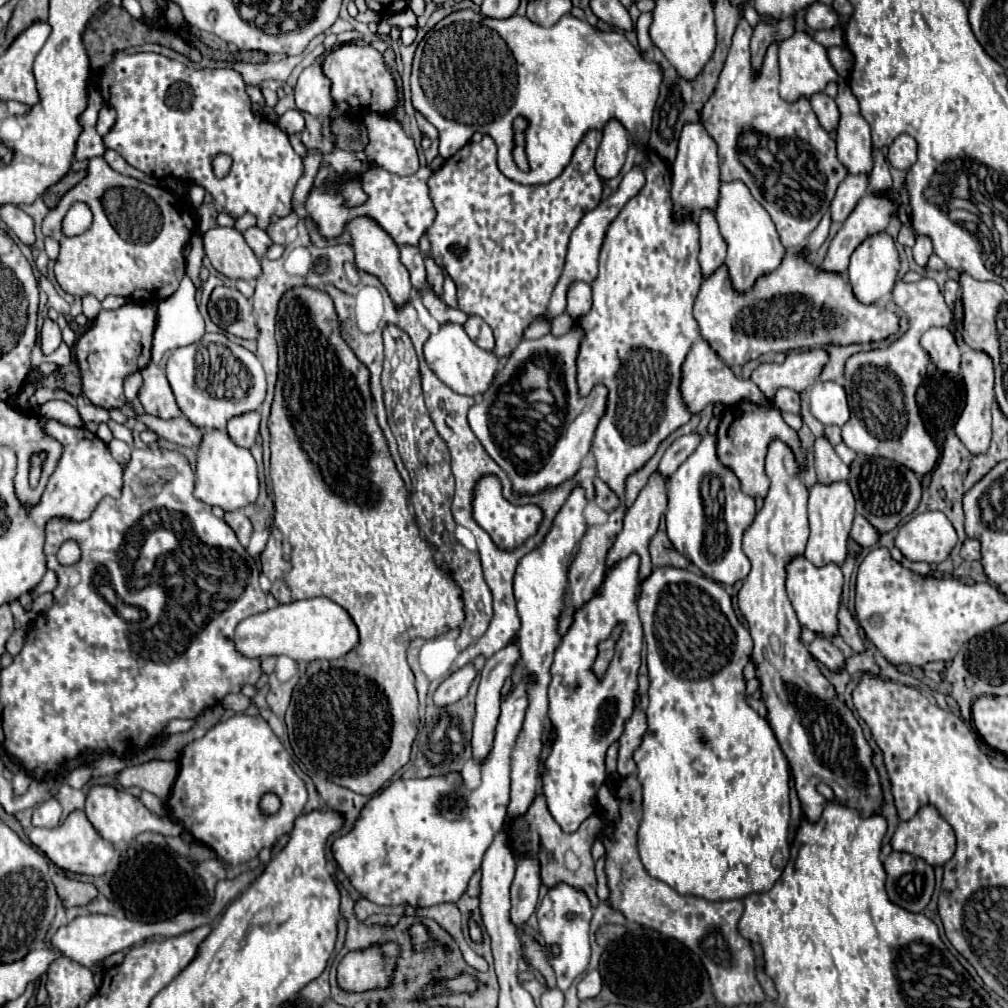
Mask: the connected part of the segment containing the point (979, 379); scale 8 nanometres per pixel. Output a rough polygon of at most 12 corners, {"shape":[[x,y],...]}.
{"shape":[[962,353],[966,405],[956,435],[970,453],[990,445],[992,357]]}

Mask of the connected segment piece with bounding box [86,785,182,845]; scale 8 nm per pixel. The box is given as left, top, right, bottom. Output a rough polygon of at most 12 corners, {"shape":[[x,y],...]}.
{"shape":[[112,785],[92,787],[86,817],[104,841],[128,843],[182,827]]}

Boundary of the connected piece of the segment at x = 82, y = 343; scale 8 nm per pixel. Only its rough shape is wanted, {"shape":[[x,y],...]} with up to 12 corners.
{"shape":[[102,309],[74,345],[84,397],[128,405],[150,363],[156,311]]}

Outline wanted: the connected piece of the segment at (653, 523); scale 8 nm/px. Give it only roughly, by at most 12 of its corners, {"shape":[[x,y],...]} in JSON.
{"shape":[[654,471],[626,511],[608,565],[638,553],[652,571],[648,543],[668,505],[670,479]]}

